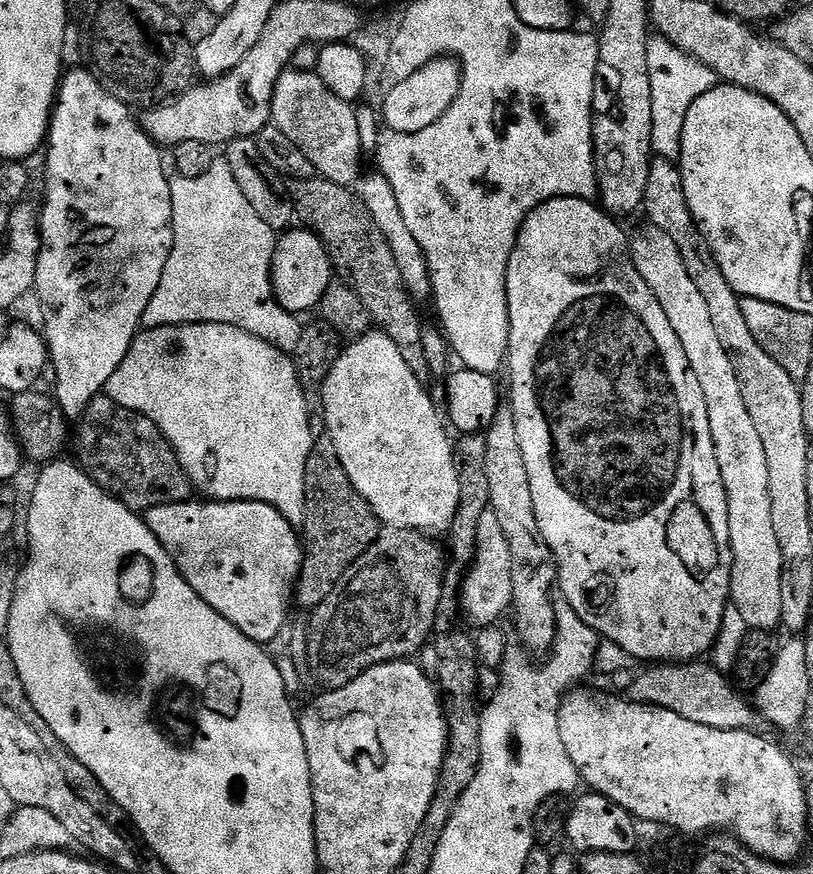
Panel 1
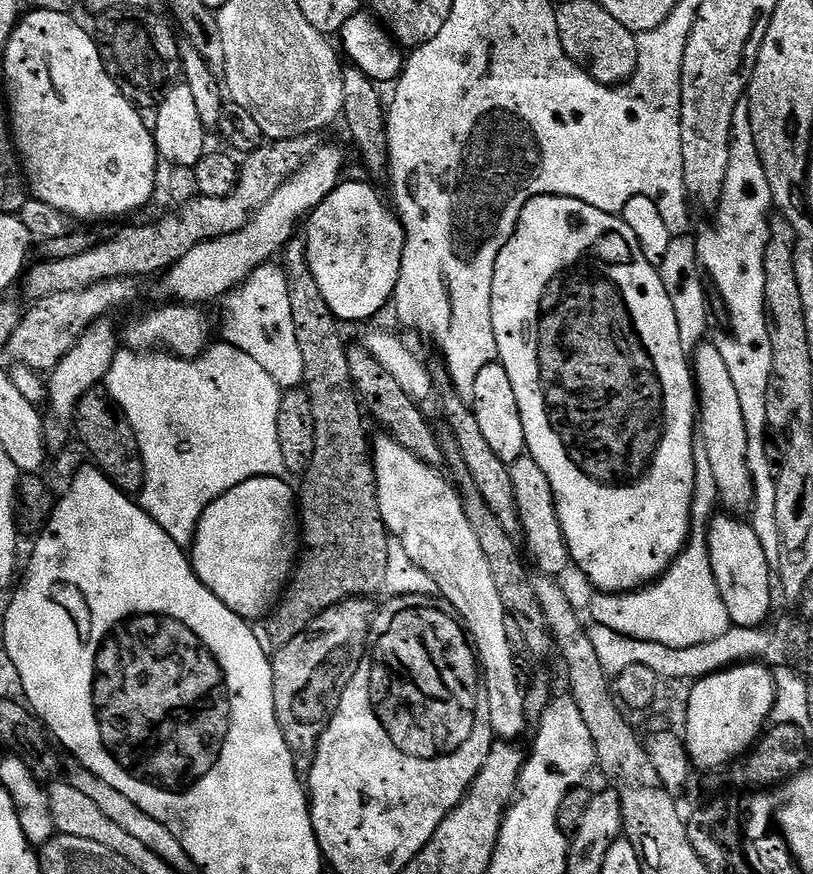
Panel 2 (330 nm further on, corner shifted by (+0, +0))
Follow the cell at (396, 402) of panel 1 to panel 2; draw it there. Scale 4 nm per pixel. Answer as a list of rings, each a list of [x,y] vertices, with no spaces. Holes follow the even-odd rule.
[[[387,434],[375,437],[370,448],[372,454],[372,469],[376,472],[376,493],[378,506],[389,533],[395,543],[406,550],[410,562],[415,568],[426,570],[430,578],[434,578],[436,591],[445,596],[452,605],[451,611],[462,621],[480,661],[484,689],[488,695],[490,706],[490,726],[493,733],[501,741],[516,742],[519,736],[528,728],[530,713],[524,705],[525,689],[520,689],[520,672],[516,669],[518,657],[510,650],[510,641],[506,635],[508,613],[502,606],[502,597],[498,594],[498,586],[494,586],[494,574],[490,574],[490,562],[486,562],[486,554],[482,554],[482,545],[474,535],[470,522],[466,522],[466,510],[462,510],[460,493],[447,479],[439,476],[433,465],[422,462],[410,454],[396,440]]]

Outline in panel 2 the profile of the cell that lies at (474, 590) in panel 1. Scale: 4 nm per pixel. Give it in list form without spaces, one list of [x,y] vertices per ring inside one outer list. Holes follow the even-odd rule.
[[[527,454],[510,465],[510,478],[514,482],[514,498],[518,498],[522,538],[523,541],[525,539],[528,542],[526,550],[530,555],[531,563],[533,565],[536,563],[540,567],[537,569],[543,575],[553,578],[563,577],[563,572],[570,568],[570,557],[550,480],[543,473],[542,466],[538,466],[538,462],[534,462],[534,458]]]

